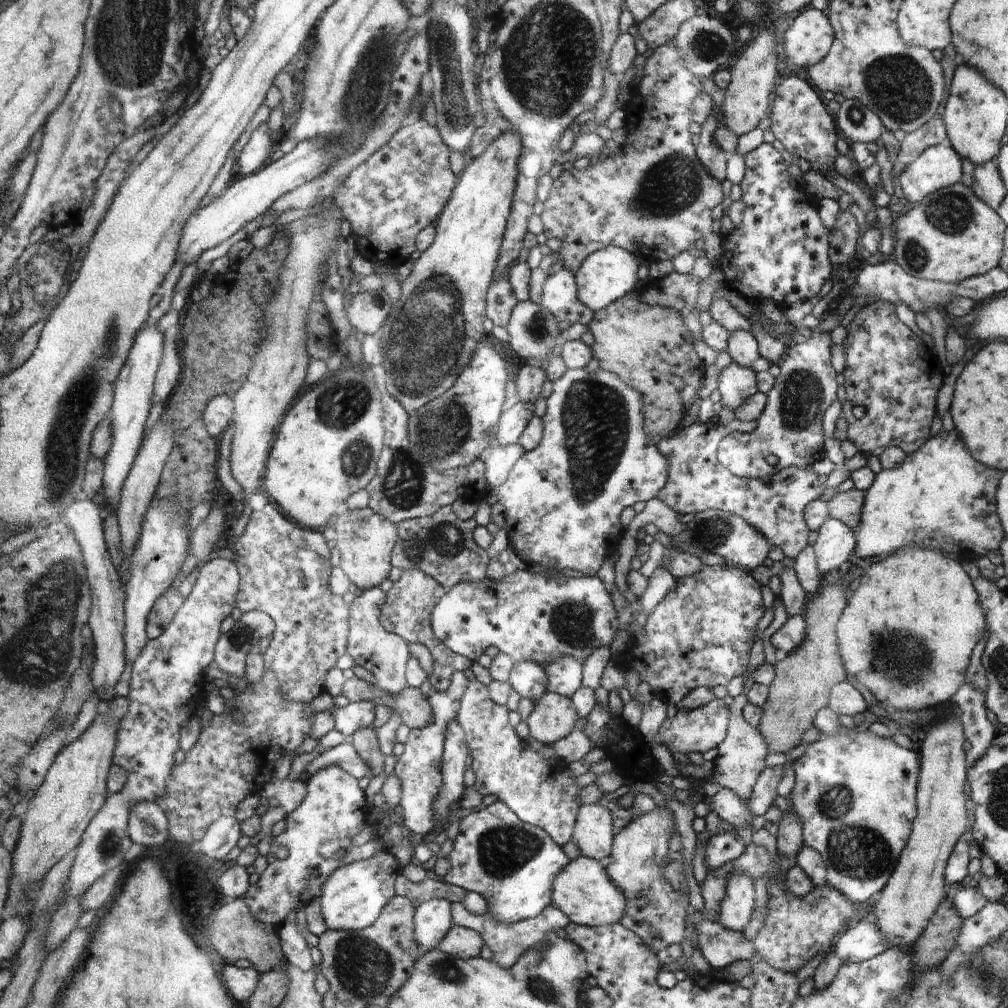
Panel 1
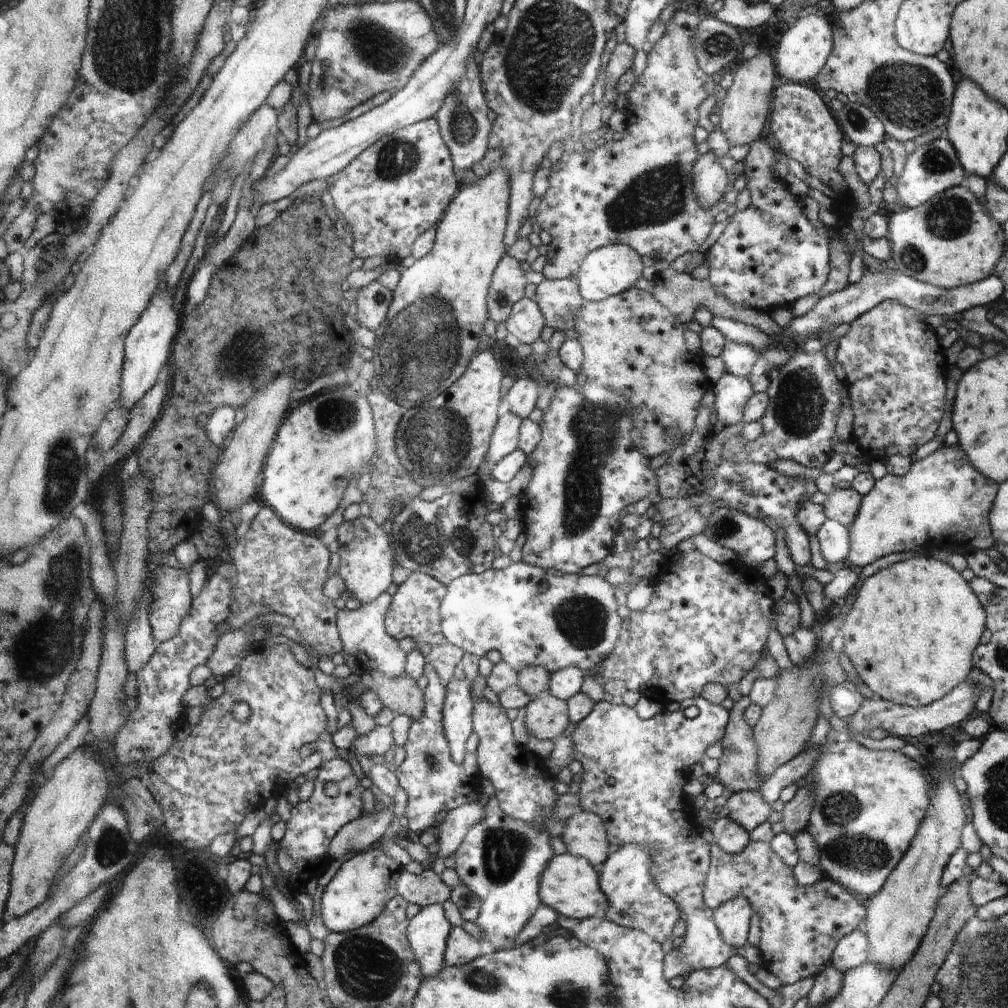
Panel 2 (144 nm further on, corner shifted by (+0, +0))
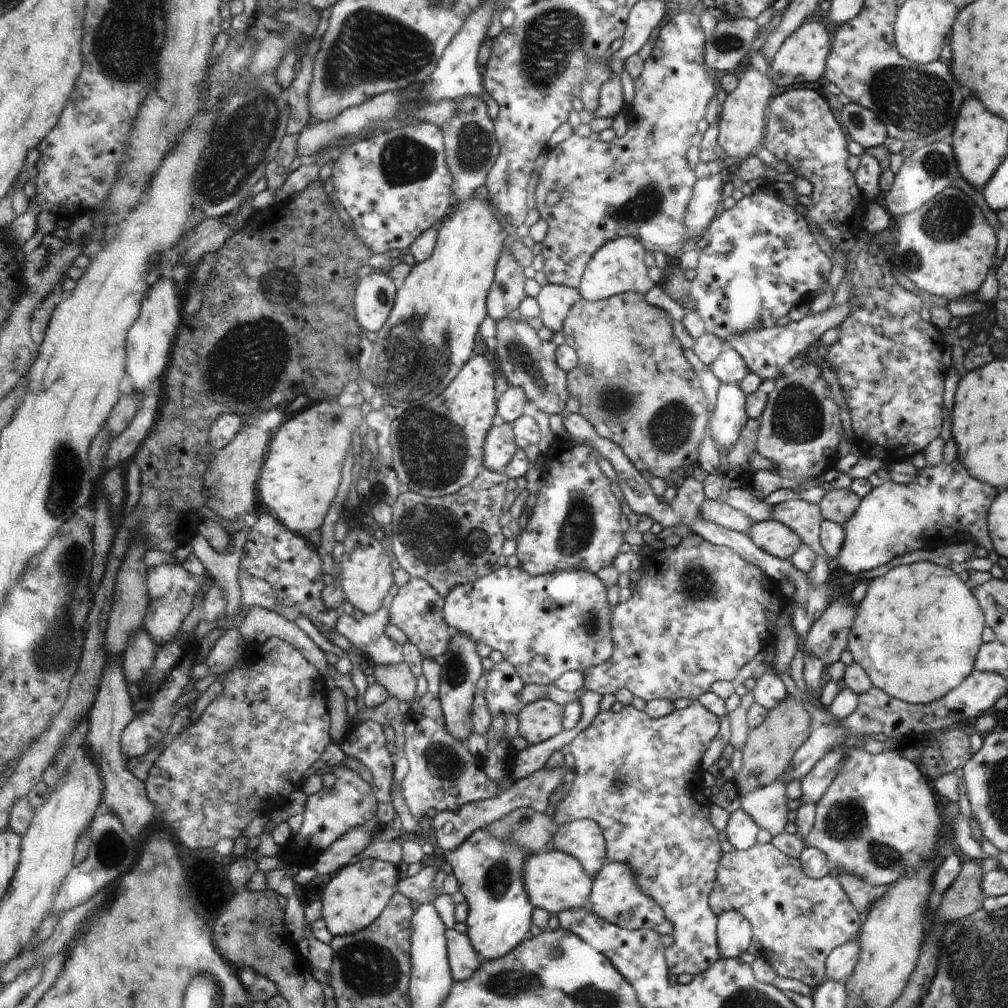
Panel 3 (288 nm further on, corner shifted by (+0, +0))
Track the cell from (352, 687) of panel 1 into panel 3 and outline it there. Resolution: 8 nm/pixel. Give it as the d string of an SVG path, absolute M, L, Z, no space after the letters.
M403 662L399 666L377 666L373 676L377 684L387 688L391 698L407 702L413 710L417 702L417 676L409 664Z

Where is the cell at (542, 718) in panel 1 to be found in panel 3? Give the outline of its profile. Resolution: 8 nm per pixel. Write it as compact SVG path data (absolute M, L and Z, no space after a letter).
M537 700L517 712L519 736L529 744L545 744L565 730L565 706L555 700Z

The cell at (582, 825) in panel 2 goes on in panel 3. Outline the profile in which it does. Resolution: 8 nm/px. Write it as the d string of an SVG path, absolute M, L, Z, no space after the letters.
M573 820L563 824L553 838L557 850L575 856L589 878L605 866L605 836L595 820Z

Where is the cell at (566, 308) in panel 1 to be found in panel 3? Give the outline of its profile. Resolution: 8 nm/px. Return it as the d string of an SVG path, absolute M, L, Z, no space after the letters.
M547 284L541 288L537 300L541 304L541 320L545 328L551 328L553 332L563 332L569 308L581 298L579 290L569 286L557 286Z

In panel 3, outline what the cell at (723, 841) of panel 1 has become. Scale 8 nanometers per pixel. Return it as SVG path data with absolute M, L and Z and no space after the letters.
M743 810L729 814L725 826L725 838L733 850L745 852L753 844L757 844L757 834L759 834L759 826Z

